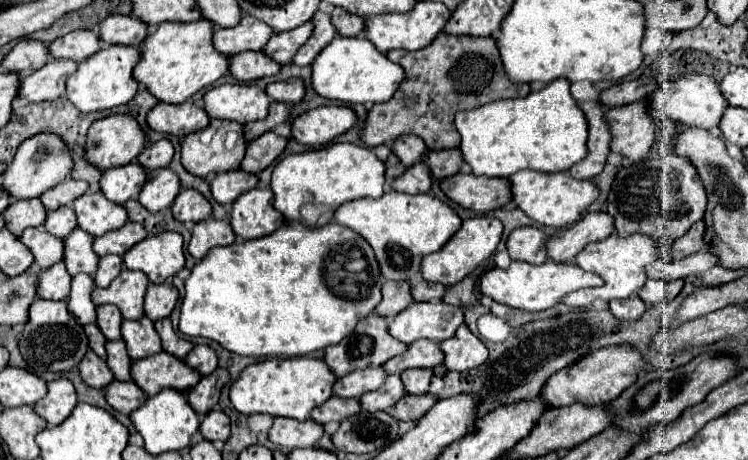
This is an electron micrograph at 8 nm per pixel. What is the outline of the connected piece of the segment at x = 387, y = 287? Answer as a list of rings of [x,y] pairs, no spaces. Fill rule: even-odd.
[[[387,280],[381,288],[383,300],[377,304],[375,314],[381,314],[383,318],[395,318],[399,312],[403,312],[411,302],[411,286],[409,282],[391,282]]]

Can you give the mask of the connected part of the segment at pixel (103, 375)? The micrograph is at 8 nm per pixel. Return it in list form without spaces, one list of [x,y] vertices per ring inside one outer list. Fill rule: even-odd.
[[[89,350],[85,354],[85,358],[79,362],[79,374],[81,380],[87,382],[87,386],[91,388],[105,388],[109,382],[113,382],[113,374],[107,368],[105,360],[101,360],[97,354],[93,354],[93,350]]]

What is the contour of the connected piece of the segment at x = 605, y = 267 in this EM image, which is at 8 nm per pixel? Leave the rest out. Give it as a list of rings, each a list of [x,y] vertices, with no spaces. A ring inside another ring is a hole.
[[[611,234],[609,238],[605,240],[599,240],[599,242],[593,242],[589,246],[585,246],[577,258],[575,258],[575,264],[581,268],[581,270],[587,270],[587,272],[595,272],[603,278],[603,286],[599,288],[583,288],[583,290],[577,290],[573,294],[567,294],[565,298],[561,298],[561,304],[567,304],[571,308],[589,308],[595,300],[623,300],[623,298],[631,298],[647,280],[645,276],[645,266],[651,264],[653,260],[657,260],[657,240],[655,238],[647,238],[645,234],[633,234],[633,236],[627,236],[627,238],[619,238],[617,234]]]

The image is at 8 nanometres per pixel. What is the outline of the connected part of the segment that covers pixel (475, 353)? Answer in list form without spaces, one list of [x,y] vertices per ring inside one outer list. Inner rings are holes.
[[[461,324],[453,338],[441,342],[441,352],[445,356],[443,366],[457,372],[477,368],[487,358],[485,344],[467,328],[467,324]]]

